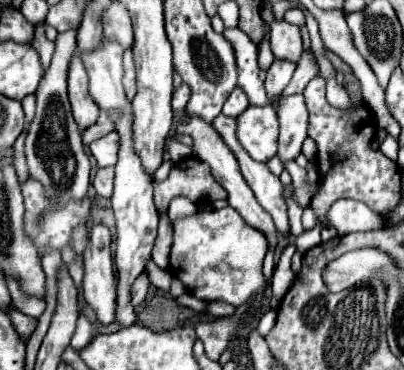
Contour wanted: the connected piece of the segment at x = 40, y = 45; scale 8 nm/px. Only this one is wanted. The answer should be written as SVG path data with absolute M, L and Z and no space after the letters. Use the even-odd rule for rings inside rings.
M36 34L36 36L34 36L32 46L34 46L34 50L38 52L38 56L40 56L40 62L42 62L44 70L48 70L50 60L52 60L52 54L54 54L54 42L50 42L44 34Z

